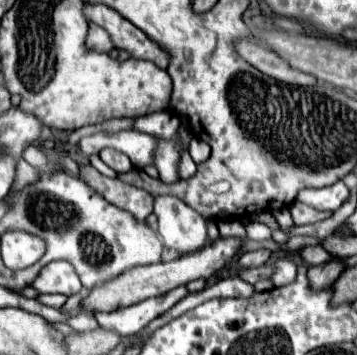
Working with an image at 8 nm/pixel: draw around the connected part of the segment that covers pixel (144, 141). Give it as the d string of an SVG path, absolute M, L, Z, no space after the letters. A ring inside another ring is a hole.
M126 129L120 131L120 145L114 147L122 149L142 169L152 163L152 149L156 149L156 145L156 140L152 136L134 129Z

